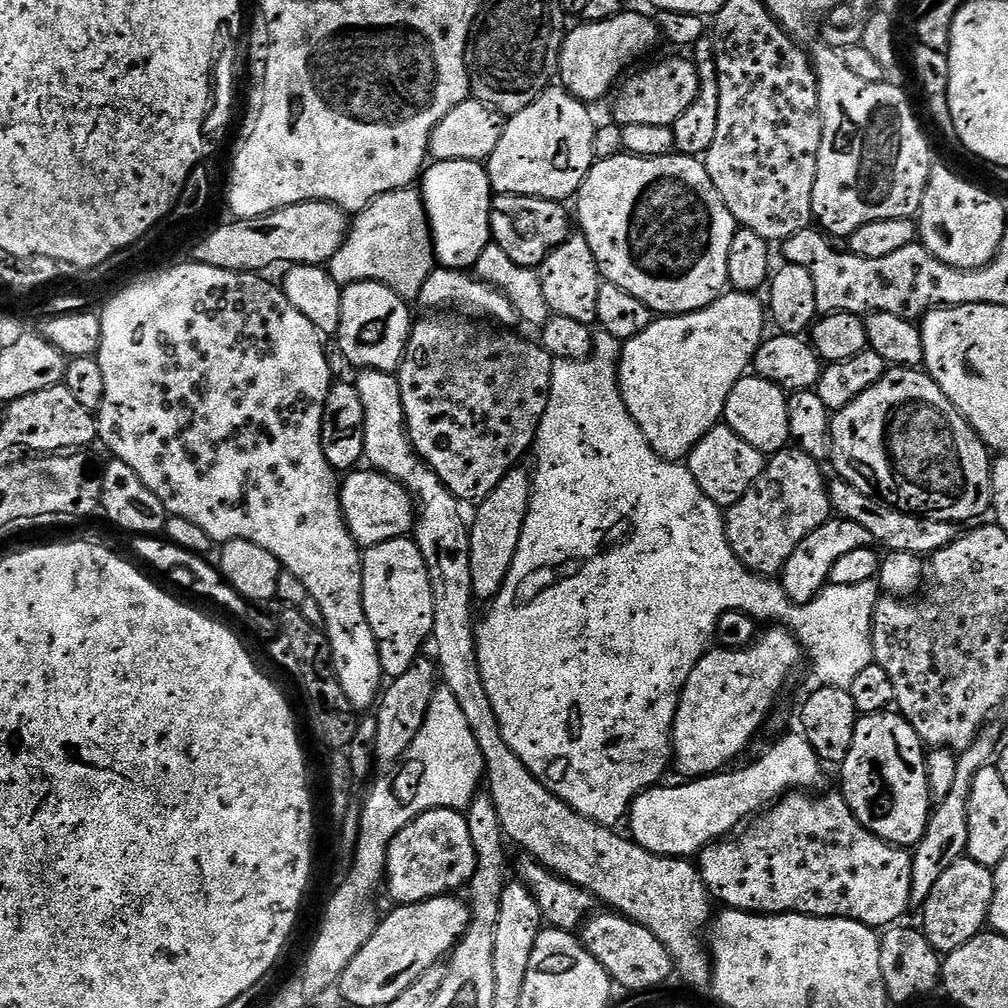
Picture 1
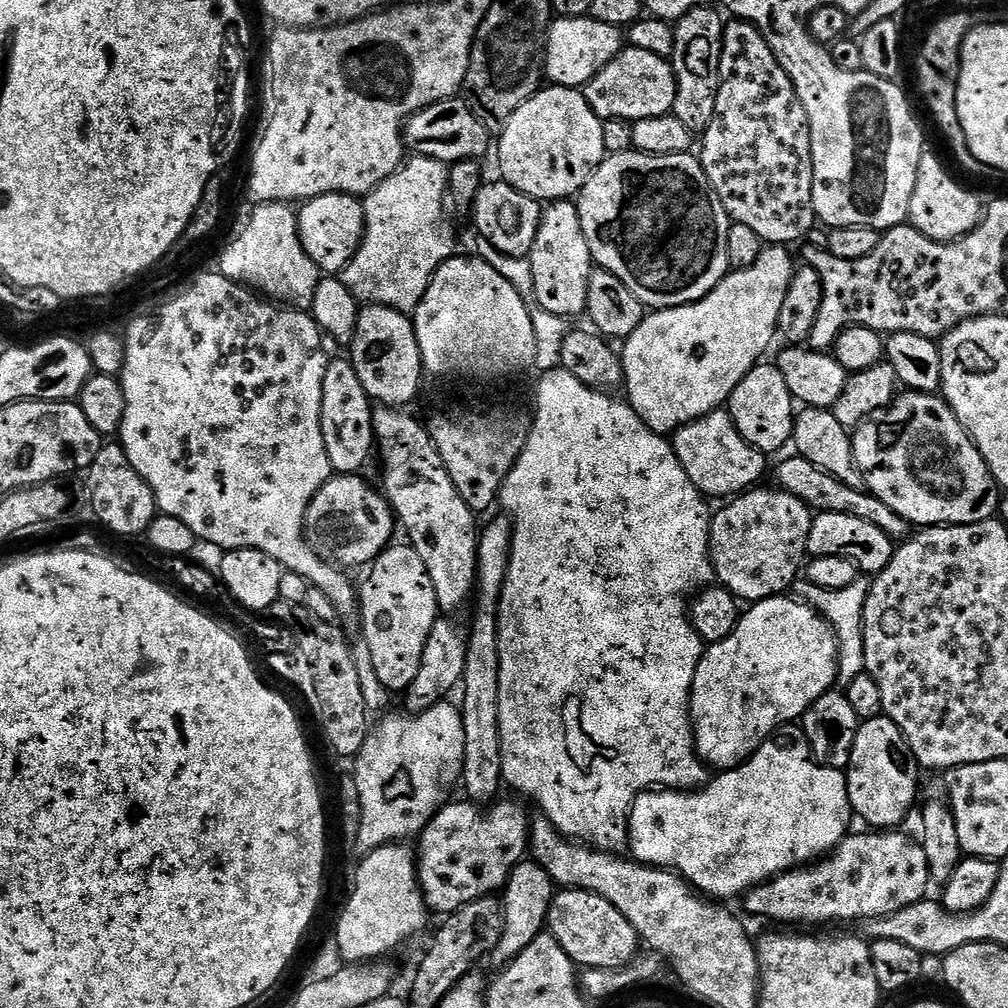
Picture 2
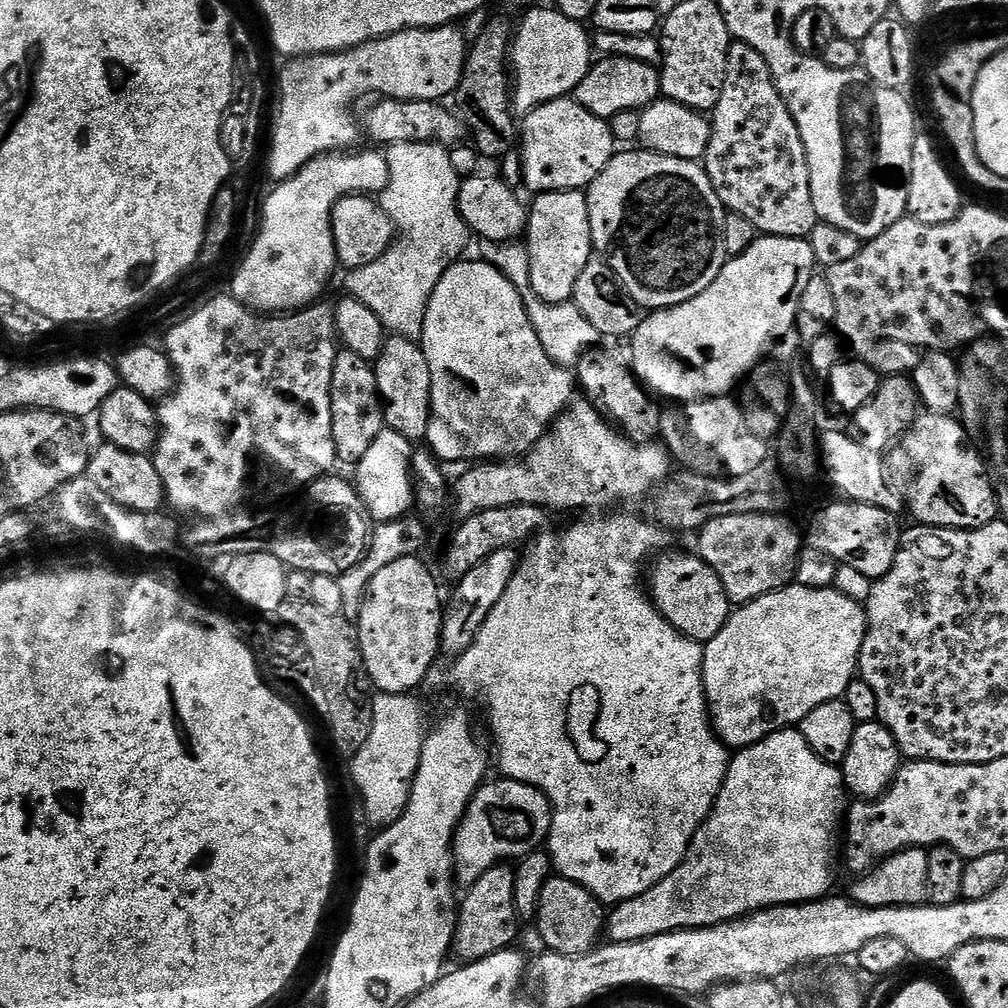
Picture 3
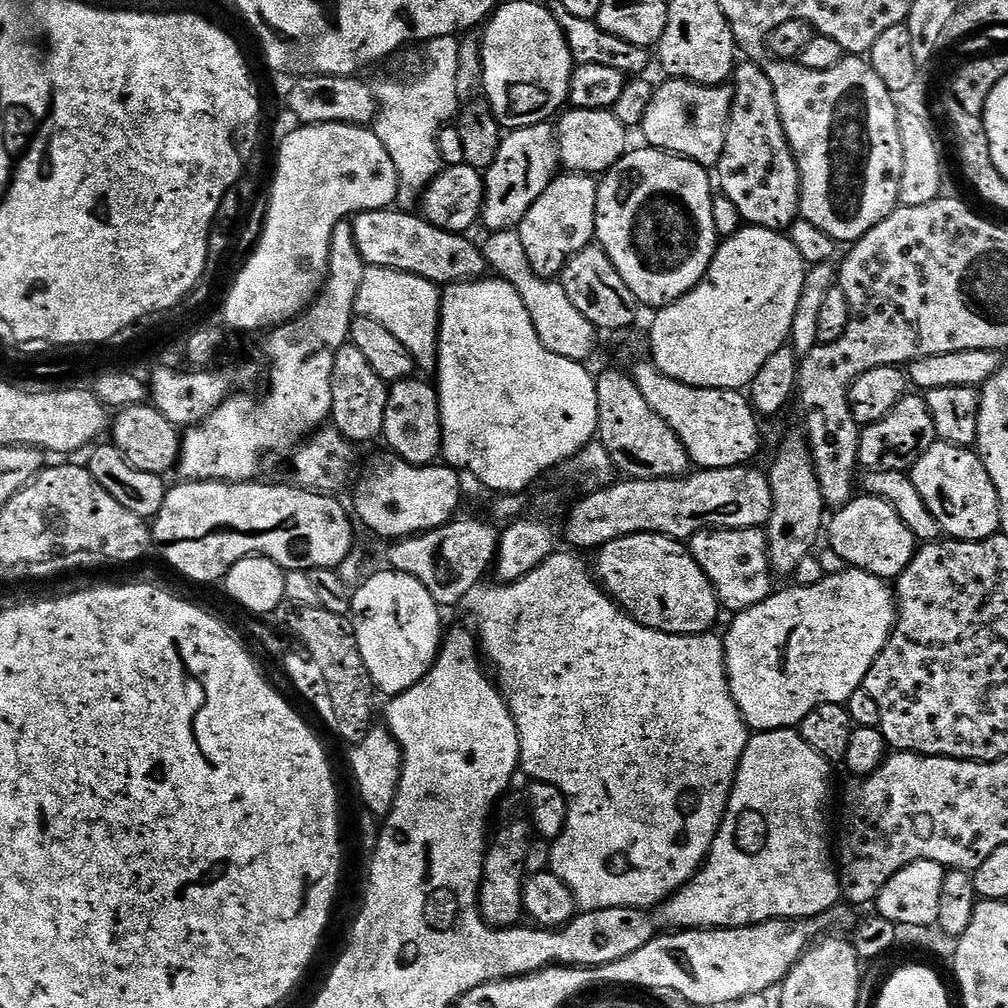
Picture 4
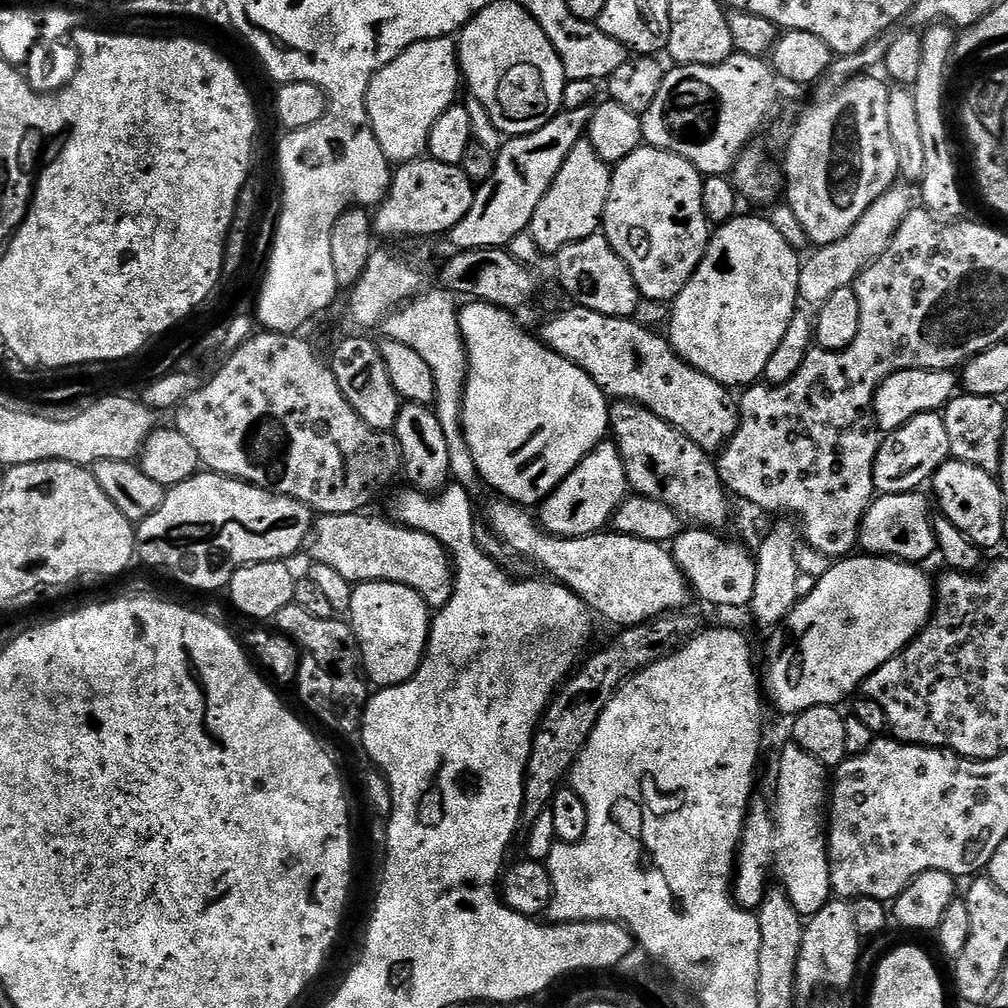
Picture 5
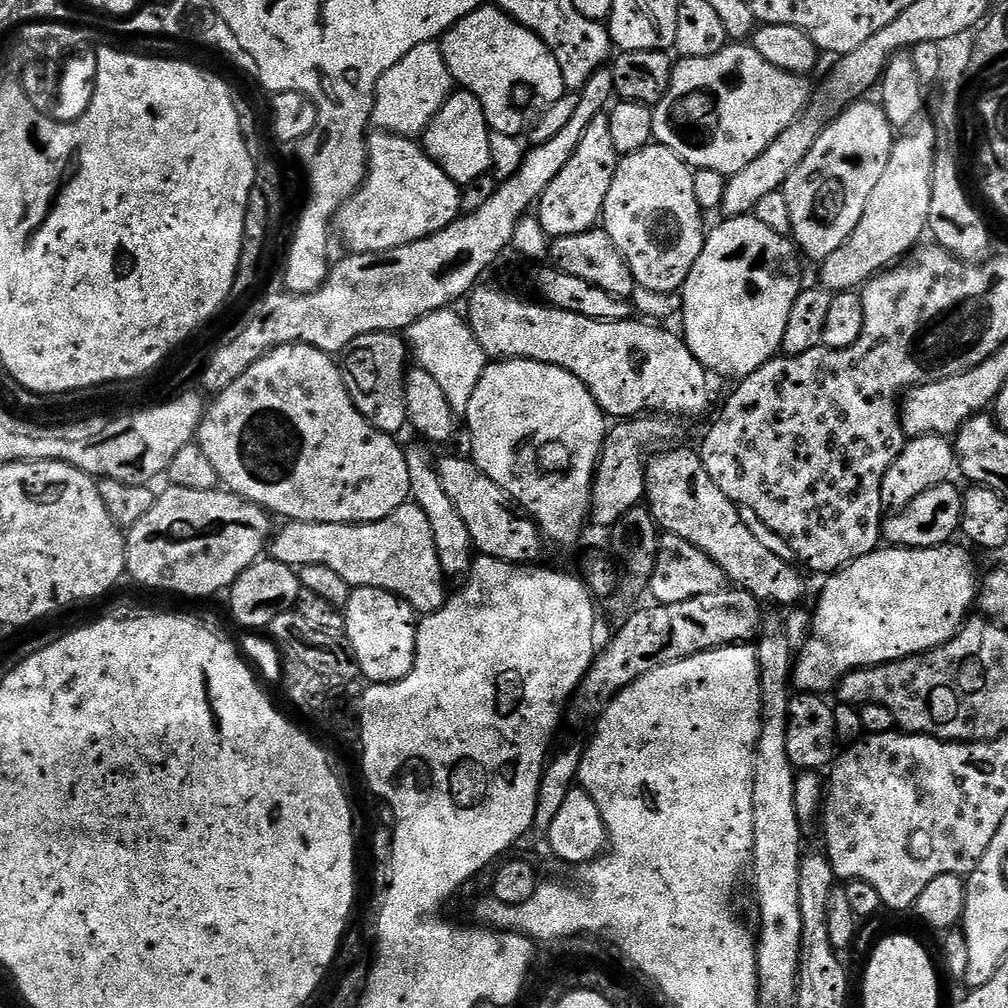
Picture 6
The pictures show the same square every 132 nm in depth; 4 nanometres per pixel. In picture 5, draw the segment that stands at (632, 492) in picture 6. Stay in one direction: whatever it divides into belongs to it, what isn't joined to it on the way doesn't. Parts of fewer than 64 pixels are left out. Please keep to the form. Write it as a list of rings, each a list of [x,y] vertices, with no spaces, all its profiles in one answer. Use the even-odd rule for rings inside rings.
[[[601,442],[594,451],[586,454],[586,458],[582,458],[573,472],[566,474],[561,484],[539,505],[540,527],[552,536],[562,538],[593,536],[595,532],[605,531],[611,525],[613,514],[629,495],[622,454],[616,449],[615,443]]]

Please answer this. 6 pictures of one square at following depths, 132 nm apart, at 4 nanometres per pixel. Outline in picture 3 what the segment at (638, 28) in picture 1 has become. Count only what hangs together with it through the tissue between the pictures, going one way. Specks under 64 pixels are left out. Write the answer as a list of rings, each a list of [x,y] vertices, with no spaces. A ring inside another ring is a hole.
[[[552,6],[529,7],[522,17],[524,21],[515,25],[510,49],[510,87],[513,109],[527,114],[546,102],[575,93],[594,63],[594,40],[581,21],[566,18]]]

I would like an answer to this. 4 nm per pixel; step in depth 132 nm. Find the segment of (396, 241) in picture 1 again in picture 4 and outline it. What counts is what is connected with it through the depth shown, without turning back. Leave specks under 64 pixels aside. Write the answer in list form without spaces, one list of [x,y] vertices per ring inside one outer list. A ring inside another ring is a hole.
[[[481,27],[469,28],[459,39],[456,36],[443,36],[427,41],[424,56],[432,65],[425,72],[412,76],[409,80],[388,80],[381,88],[375,89],[378,111],[374,121],[376,137],[386,146],[386,154],[390,154],[390,162],[394,162],[394,170],[400,179],[400,194],[398,204],[401,209],[408,210],[412,203],[423,197],[428,183],[442,170],[440,151],[438,150],[438,134],[441,128],[455,121],[461,107],[460,90],[476,91],[483,85],[481,66],[481,40],[484,31]],[[365,267],[362,286],[358,286],[356,316],[374,318],[385,330],[390,330],[406,350],[416,359],[416,367],[422,373],[435,373],[440,333],[441,289],[426,278],[409,272],[389,268]]]

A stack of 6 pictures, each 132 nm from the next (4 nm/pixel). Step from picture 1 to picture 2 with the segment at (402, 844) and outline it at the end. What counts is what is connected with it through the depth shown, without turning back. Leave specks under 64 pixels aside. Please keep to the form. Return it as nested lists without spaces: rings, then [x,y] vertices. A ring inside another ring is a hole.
[[[512,800],[505,804],[496,802],[491,805],[492,813],[488,813],[488,810],[482,811],[481,805],[463,803],[445,803],[418,836],[418,875],[424,889],[424,903],[431,911],[433,908],[439,914],[456,912],[478,898],[499,893],[508,883],[510,873],[525,859],[530,848],[530,816],[524,813],[522,805]]]

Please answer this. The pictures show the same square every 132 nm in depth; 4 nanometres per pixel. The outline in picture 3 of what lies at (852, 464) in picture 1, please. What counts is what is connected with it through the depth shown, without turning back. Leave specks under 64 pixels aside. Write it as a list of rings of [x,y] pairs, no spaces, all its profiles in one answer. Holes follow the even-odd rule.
[[[925,411],[917,416],[912,429],[884,456],[884,472],[892,490],[904,499],[907,515],[912,515],[917,525],[929,528],[981,528],[997,519],[998,501],[993,477],[986,467],[986,460],[979,451],[972,449],[973,441],[967,428],[955,415],[939,416]]]

